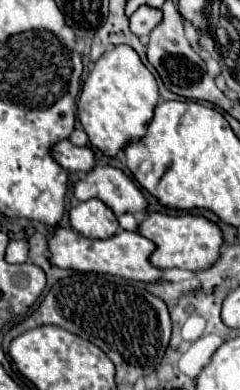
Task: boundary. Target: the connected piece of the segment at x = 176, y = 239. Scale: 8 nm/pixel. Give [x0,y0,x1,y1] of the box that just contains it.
[138,214,224,270]

